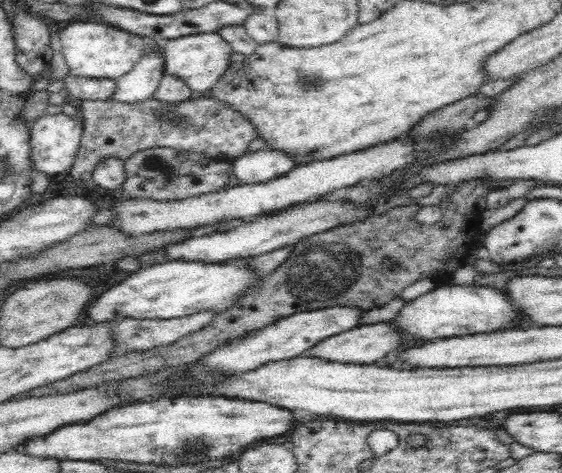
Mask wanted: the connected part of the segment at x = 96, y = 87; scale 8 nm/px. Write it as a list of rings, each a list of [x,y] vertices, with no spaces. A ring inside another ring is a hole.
[[[67,74],[63,88],[79,100],[108,100],[116,88],[116,79],[89,78]]]

